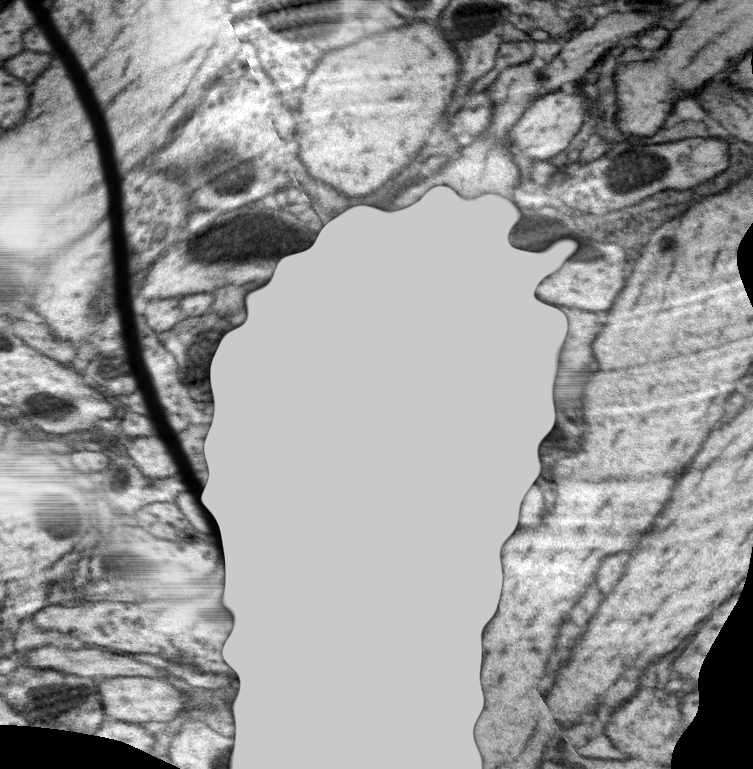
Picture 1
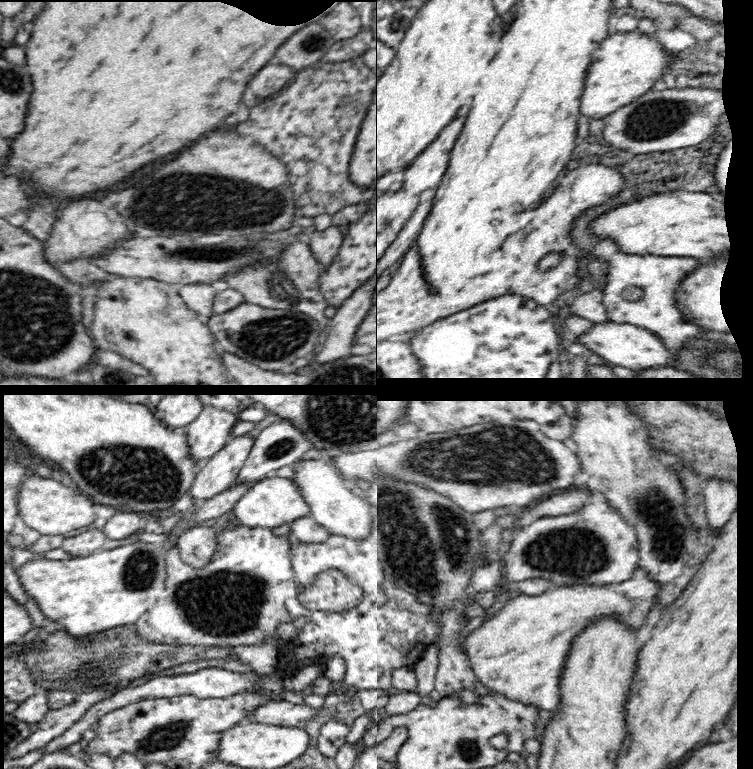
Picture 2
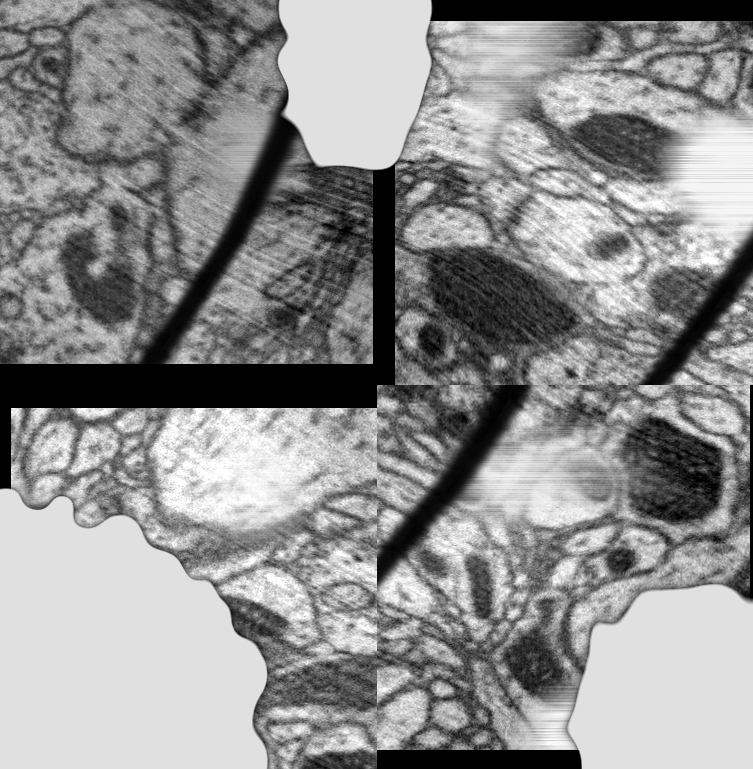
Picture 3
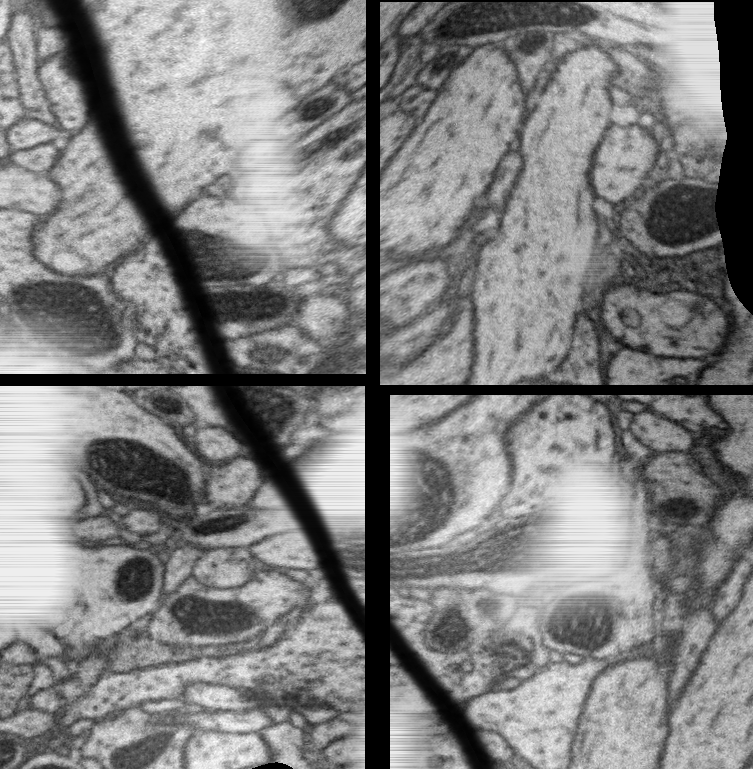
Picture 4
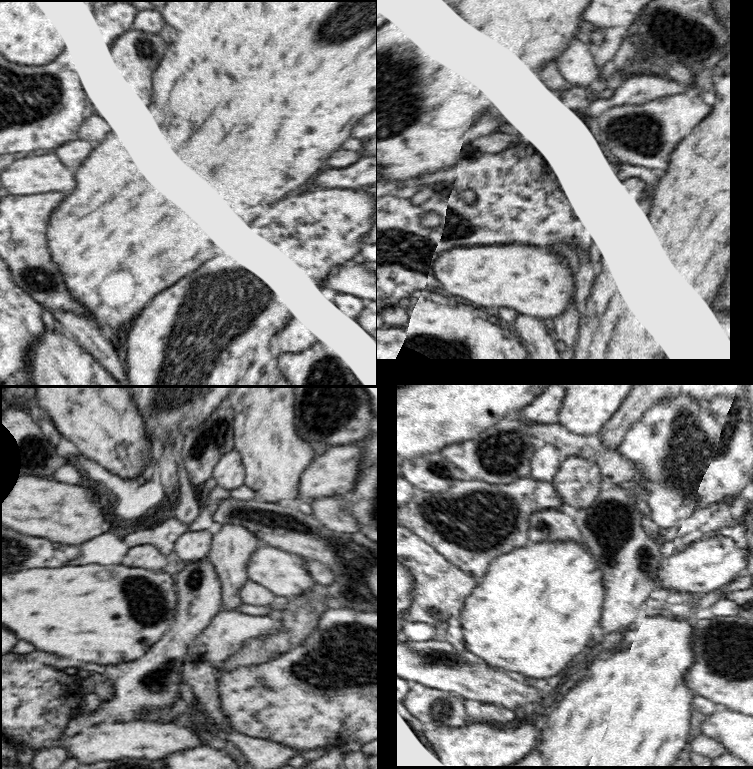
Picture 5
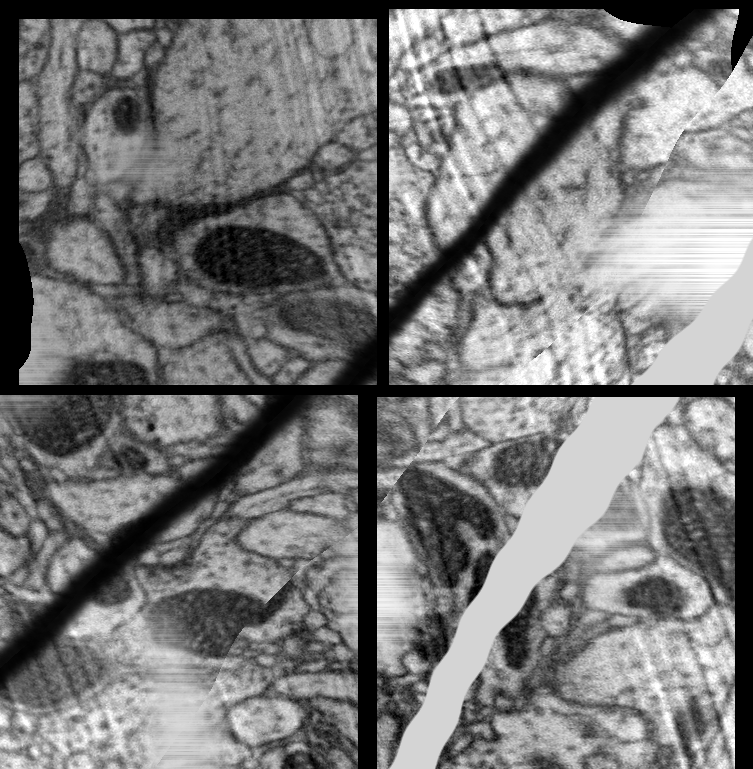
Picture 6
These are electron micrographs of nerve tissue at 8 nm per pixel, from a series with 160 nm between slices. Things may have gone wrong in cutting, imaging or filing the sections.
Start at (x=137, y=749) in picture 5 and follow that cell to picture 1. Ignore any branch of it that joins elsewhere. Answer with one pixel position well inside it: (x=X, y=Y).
(x=88, y=662)

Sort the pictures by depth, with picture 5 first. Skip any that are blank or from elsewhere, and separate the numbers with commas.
5, 1, 4, 2, 6, 3

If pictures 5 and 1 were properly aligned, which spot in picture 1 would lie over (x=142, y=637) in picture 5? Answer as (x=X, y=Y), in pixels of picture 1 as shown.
(x=47, y=551)

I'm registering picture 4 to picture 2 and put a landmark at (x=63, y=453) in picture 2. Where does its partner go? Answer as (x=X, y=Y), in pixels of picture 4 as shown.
(x=87, y=443)

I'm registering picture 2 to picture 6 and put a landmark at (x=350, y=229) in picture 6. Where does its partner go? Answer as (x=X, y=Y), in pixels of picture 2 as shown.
(x=293, y=153)

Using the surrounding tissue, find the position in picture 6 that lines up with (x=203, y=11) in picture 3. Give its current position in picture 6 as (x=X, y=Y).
(x=583, y=40)

